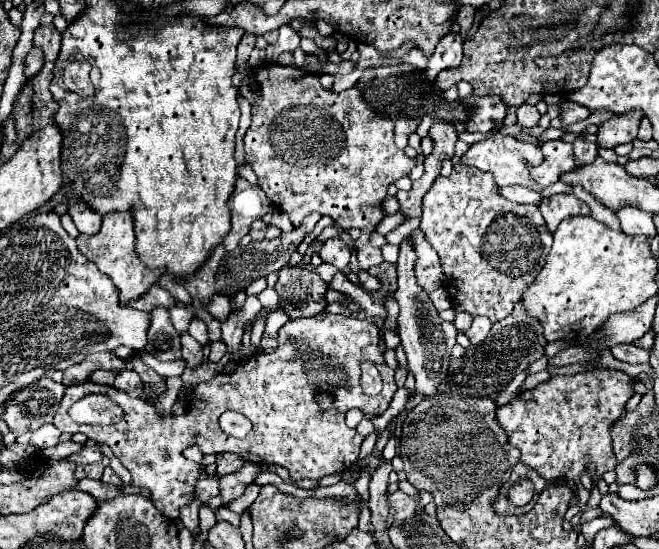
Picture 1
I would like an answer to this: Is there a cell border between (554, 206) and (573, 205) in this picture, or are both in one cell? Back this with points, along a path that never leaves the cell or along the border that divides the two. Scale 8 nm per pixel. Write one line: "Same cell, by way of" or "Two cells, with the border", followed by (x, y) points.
Same cell, by way of (557, 212)

